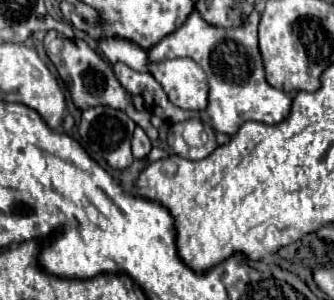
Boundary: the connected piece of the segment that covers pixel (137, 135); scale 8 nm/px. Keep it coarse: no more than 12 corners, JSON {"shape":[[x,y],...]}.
{"shape":[[141,127],[133,133],[133,157],[145,159],[151,141]]}

